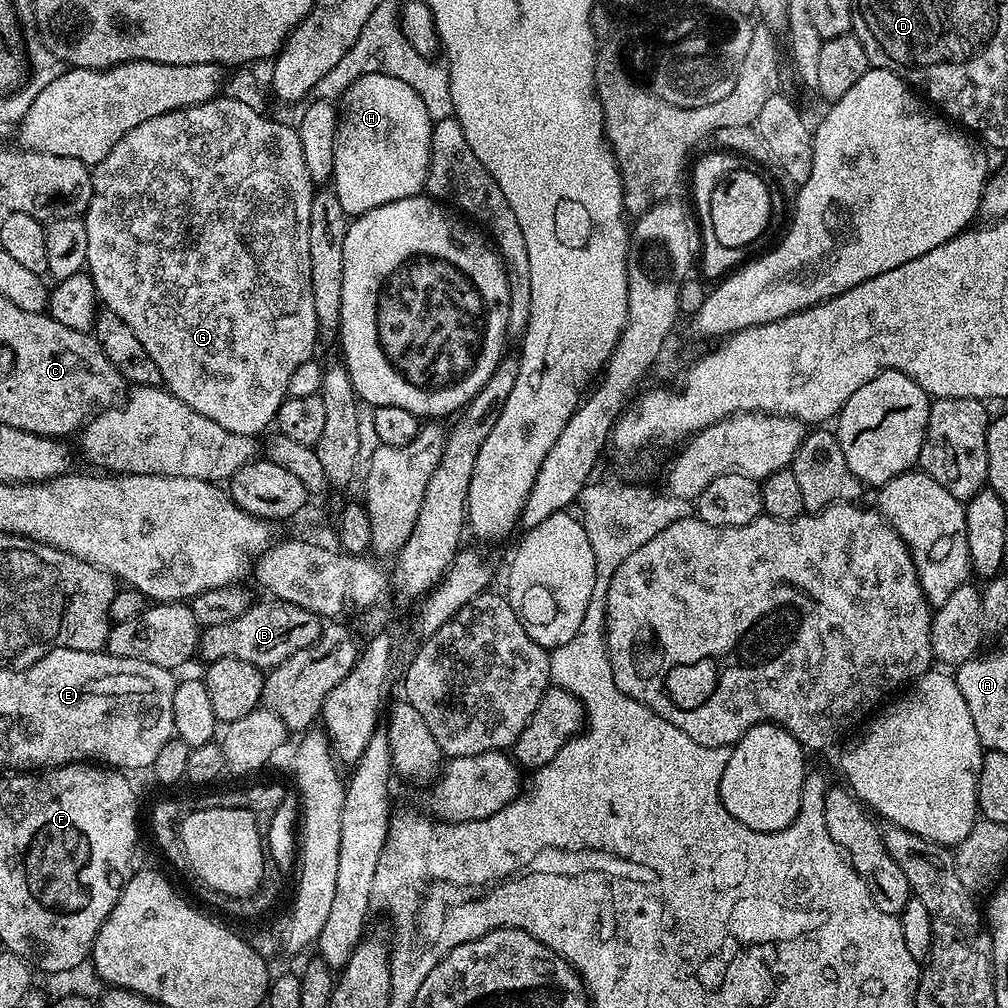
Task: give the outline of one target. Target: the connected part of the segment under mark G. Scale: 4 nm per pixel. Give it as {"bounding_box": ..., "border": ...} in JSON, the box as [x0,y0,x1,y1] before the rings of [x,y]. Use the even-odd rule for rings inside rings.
{"bounding_box":[82,94,318,438],"border":[[[221,94],[201,104],[170,110],[166,114],[158,114],[158,118],[150,118],[146,122],[134,126],[134,130],[130,130],[120,139],[114,146],[114,150],[110,150],[110,154],[106,154],[106,158],[102,158],[102,162],[91,169],[91,174],[92,197],[88,203],[88,209],[82,213],[82,219],[86,230],[86,258],[88,259],[86,271],[94,282],[99,303],[107,311],[118,314],[118,318],[122,318],[122,322],[126,326],[130,326],[130,330],[138,338],[138,342],[142,342],[142,346],[146,346],[146,354],[150,354],[154,366],[159,370],[163,387],[167,388],[173,396],[186,402],[186,406],[198,410],[198,414],[206,414],[206,418],[218,422],[218,426],[222,426],[227,432],[253,438],[259,437],[259,432],[267,424],[271,425],[275,421],[280,403],[288,396],[288,383],[294,370],[298,370],[298,366],[302,366],[307,360],[313,359],[315,352],[312,351],[316,348],[316,332],[318,333],[316,315],[314,314],[314,290],[310,290],[310,202],[312,201],[314,182],[310,178],[310,170],[306,170],[306,162],[302,158],[302,142],[299,131],[295,127],[287,128],[286,125],[271,120],[264,112],[250,110],[244,102]]]}

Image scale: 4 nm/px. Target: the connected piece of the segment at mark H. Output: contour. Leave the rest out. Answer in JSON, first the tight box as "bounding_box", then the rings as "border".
{"bounding_box":[330,74,433,218],"border":[[[366,74],[345,90],[336,126],[334,170],[330,184],[349,218],[361,216],[378,206],[386,206],[402,198],[419,196],[425,191],[433,123],[426,110],[426,102],[422,102],[418,90],[402,82],[402,78],[394,78],[390,74]]]}

